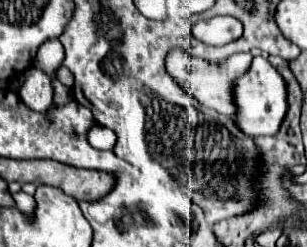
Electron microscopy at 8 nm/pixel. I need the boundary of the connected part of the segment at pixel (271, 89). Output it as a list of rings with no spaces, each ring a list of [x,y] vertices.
[[[255,57],[251,63],[251,69],[235,83],[235,103],[239,107],[237,125],[241,127],[241,131],[245,131],[247,135],[253,135],[253,137],[275,135],[281,127],[281,119],[285,119],[285,111],[289,109],[285,79],[281,77],[281,73],[275,67],[271,67],[271,63],[267,59]]]

